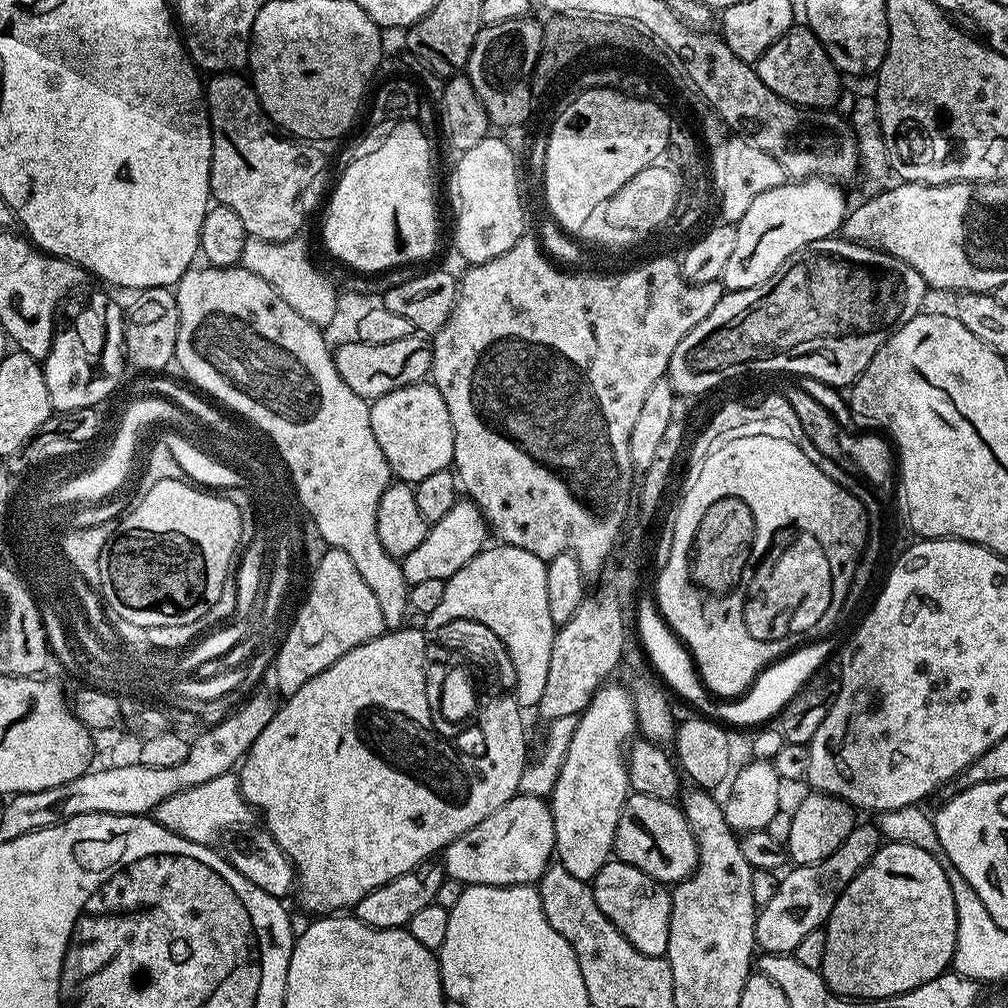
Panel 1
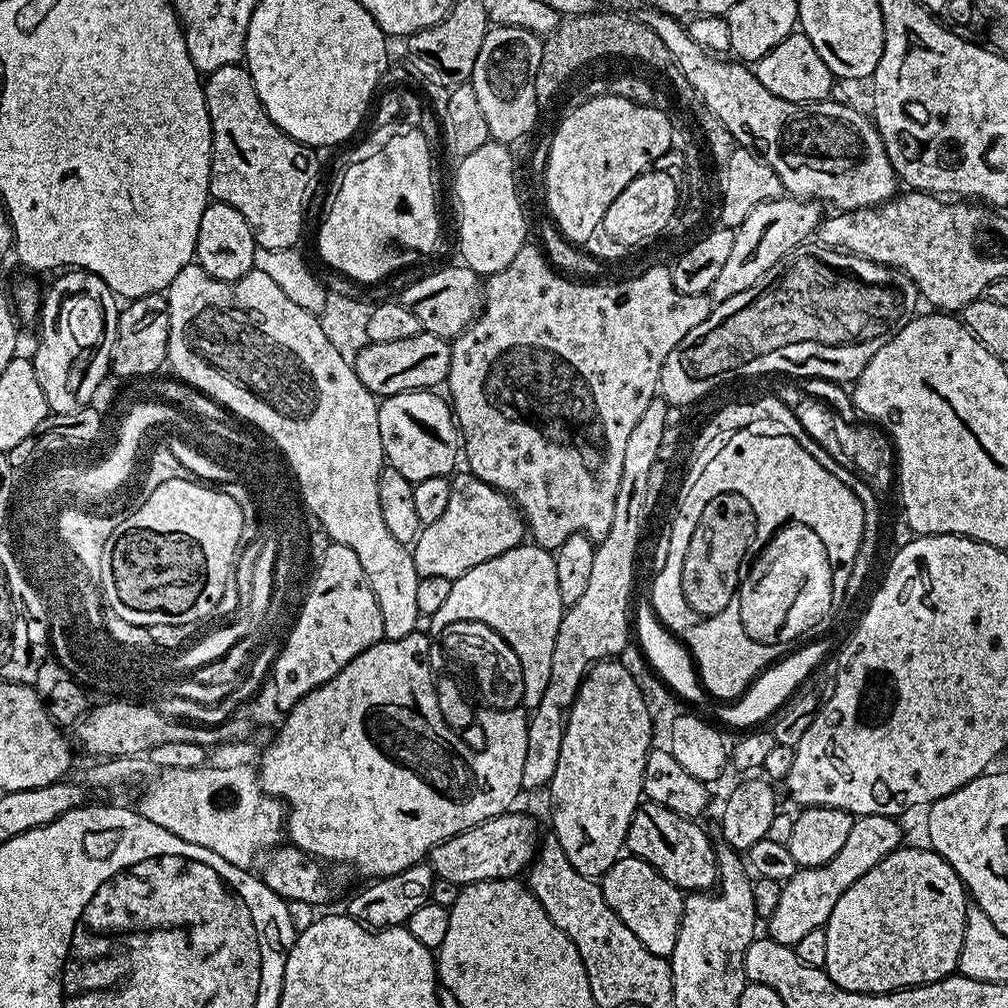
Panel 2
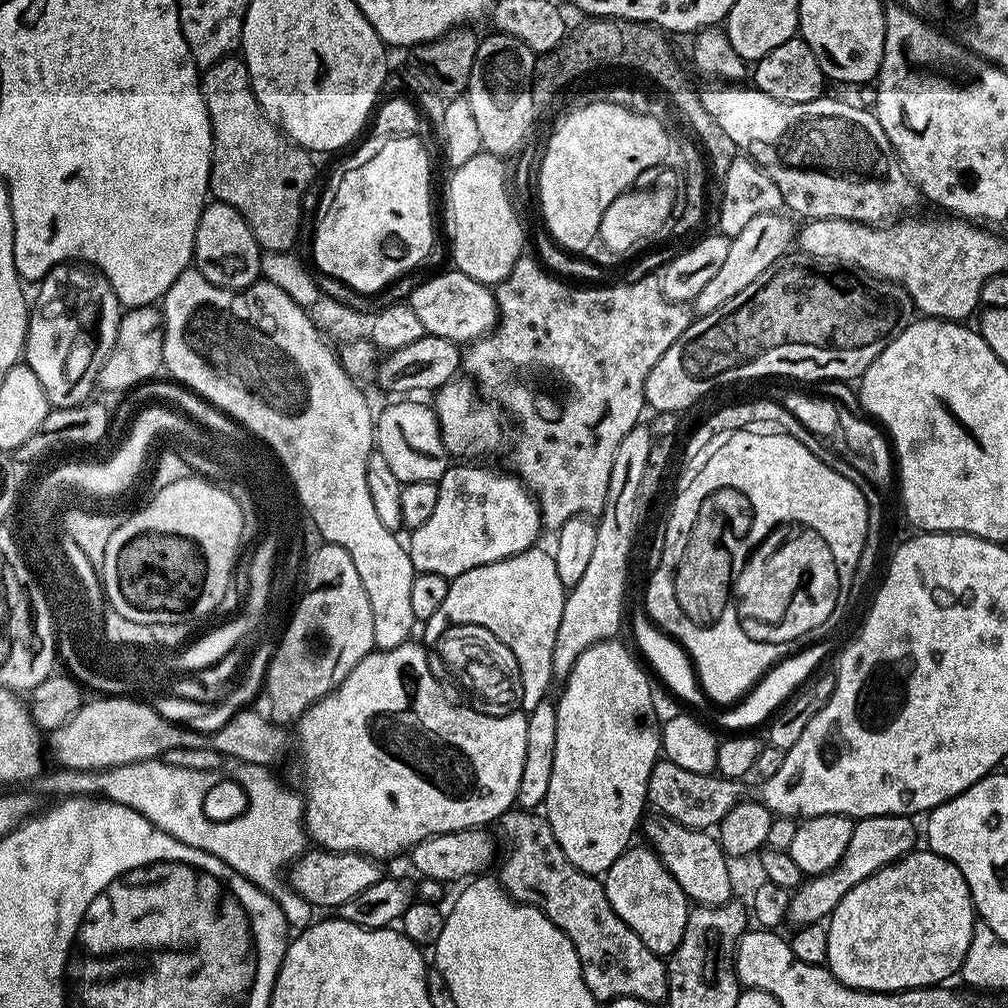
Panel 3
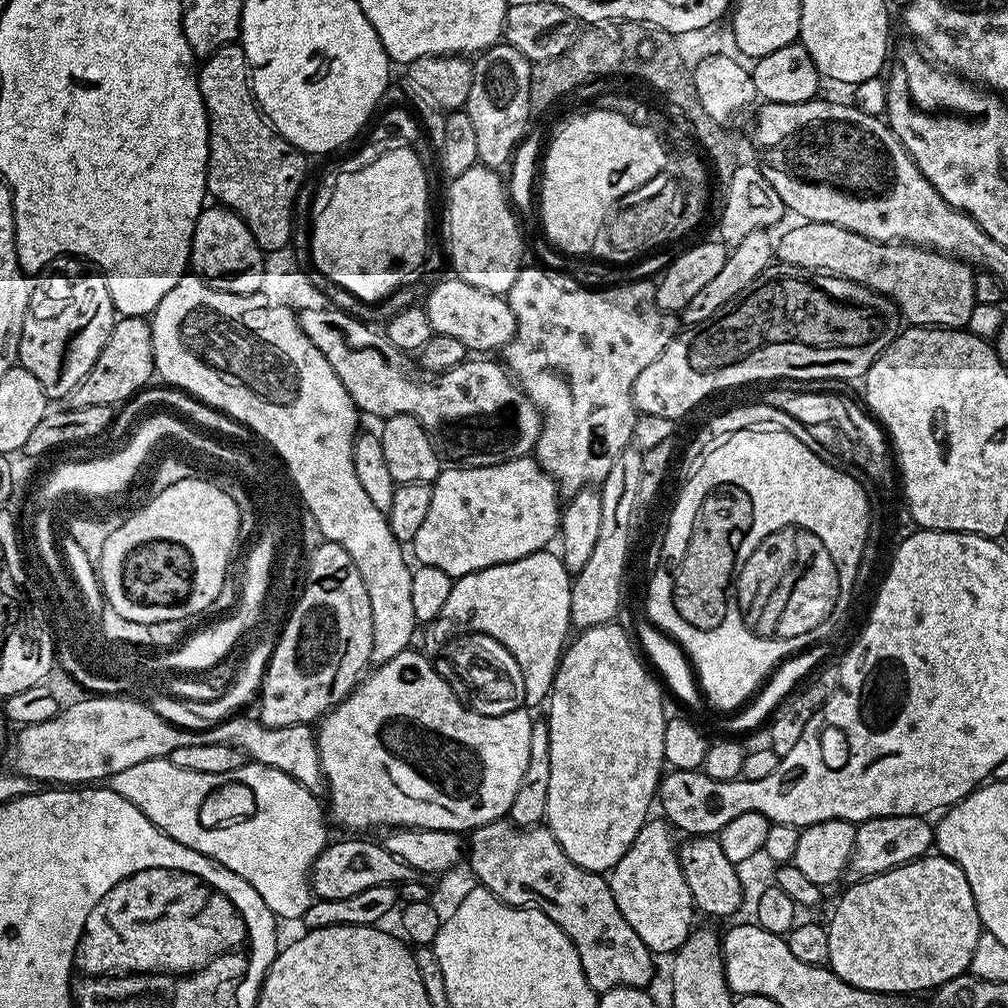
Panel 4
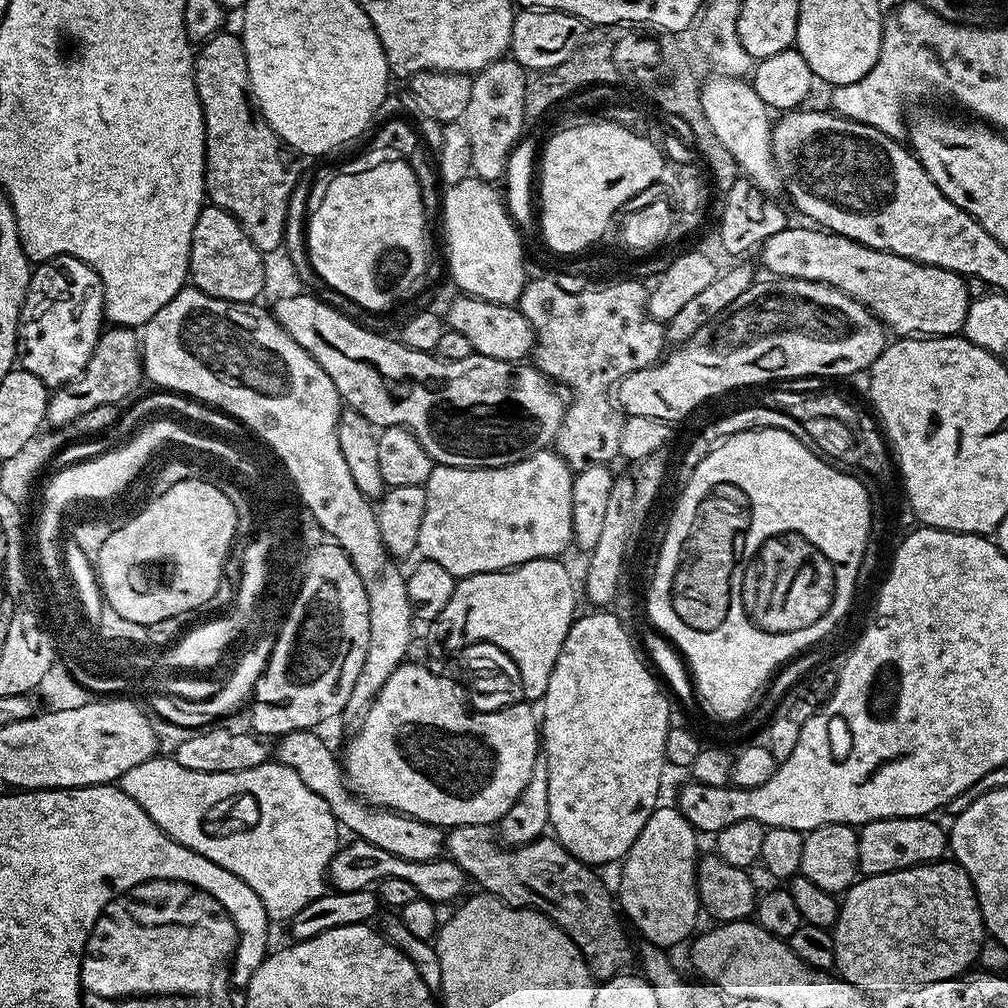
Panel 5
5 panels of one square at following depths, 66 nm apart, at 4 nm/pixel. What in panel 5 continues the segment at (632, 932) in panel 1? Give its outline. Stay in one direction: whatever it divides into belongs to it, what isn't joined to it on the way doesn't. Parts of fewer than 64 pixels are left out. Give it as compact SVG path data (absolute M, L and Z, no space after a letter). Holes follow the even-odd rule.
M657 806L619 865L618 904L623 915L632 919L647 943L665 950L672 950L684 939L687 941L697 931L696 919L702 916L700 896L696 892L696 839L696 829L686 822L679 807Z

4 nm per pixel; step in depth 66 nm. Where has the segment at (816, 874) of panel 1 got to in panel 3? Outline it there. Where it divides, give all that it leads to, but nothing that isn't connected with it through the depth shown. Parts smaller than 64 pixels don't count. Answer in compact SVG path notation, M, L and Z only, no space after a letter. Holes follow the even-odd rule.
M861 816L853 823L850 834L850 846L846 846L846 854L836 863L835 868L823 872L821 876L805 879L792 892L792 901L788 911L788 920L796 926L819 924L827 921L832 911L870 874L879 868L885 868L895 860L901 860L917 847L916 823L911 816Z

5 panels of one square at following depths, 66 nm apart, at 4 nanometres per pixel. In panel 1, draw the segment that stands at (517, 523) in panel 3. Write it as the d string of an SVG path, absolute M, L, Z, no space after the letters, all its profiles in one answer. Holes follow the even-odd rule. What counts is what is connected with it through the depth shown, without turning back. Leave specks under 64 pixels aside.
M471 498L457 499L452 512L446 514L446 518L435 521L429 527L426 538L422 538L422 542L418 542L418 546L414 546L410 554L402 557L404 577L408 579L409 585L427 582L433 578L446 581L455 572L462 570L466 562L470 562L479 552L483 552L489 540L490 529L484 515L480 513L480 507Z

